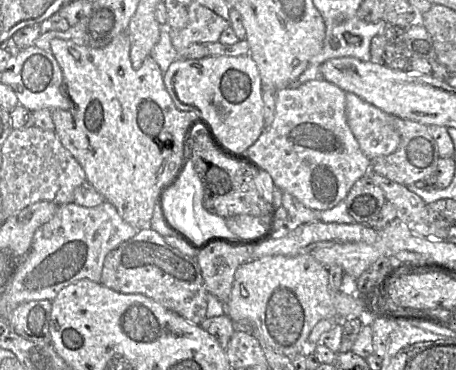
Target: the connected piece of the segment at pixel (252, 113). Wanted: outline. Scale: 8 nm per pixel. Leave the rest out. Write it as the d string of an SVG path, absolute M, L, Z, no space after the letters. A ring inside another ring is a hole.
M249 54L176 59L163 73L163 82L177 109L194 112L233 151L245 152L265 129L262 81Z

